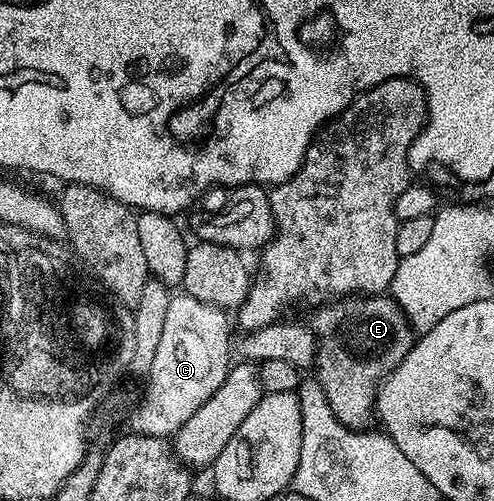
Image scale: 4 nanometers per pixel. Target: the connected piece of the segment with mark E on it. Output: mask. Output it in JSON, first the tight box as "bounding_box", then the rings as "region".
{"bounding_box":[311,294,415,430],"region":[[[350,294],[344,298],[326,303],[311,320],[313,335],[317,337],[317,359],[315,361],[315,379],[323,386],[335,418],[348,428],[365,430],[374,423],[377,407],[377,391],[382,382],[403,362],[403,358],[413,348],[415,329],[409,323],[409,317],[401,311],[397,301],[389,294]]]}

